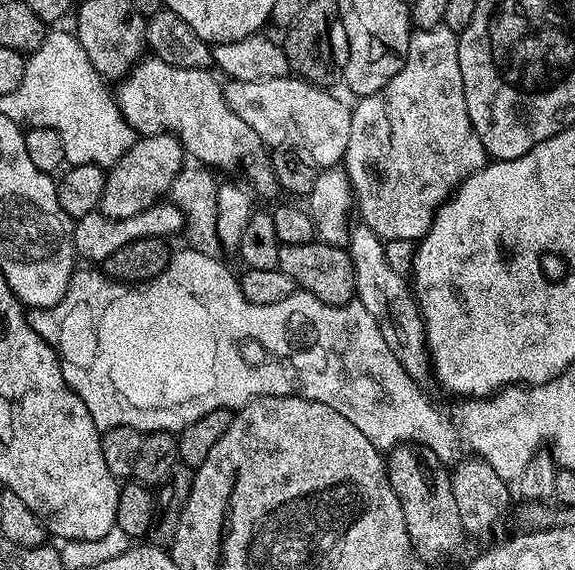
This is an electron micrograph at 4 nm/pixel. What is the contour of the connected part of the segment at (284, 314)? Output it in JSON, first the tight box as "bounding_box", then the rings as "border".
{"bounding_box":[29,246,455,462],"border":[[[184,246],[183,249],[176,251],[172,255],[171,260],[167,264],[167,268],[163,271],[160,276],[153,277],[152,280],[146,282],[120,282],[118,280],[112,280],[110,276],[104,274],[99,270],[91,270],[95,272],[83,272],[83,270],[76,270],[74,274],[71,275],[71,281],[69,286],[65,290],[65,294],[59,302],[54,304],[52,308],[33,308],[29,312],[29,323],[33,331],[37,334],[41,334],[41,338],[45,342],[49,342],[49,346],[54,348],[56,352],[59,353],[59,359],[66,369],[67,385],[70,386],[75,393],[81,398],[81,402],[85,402],[85,410],[89,410],[89,418],[93,418],[93,422],[97,425],[100,430],[106,430],[109,428],[116,428],[117,426],[129,426],[133,430],[137,430],[141,433],[148,432],[169,432],[172,434],[178,434],[182,432],[183,428],[189,422],[197,422],[197,418],[201,418],[205,414],[209,414],[213,410],[218,408],[230,408],[232,410],[238,410],[242,408],[244,404],[247,404],[250,400],[256,400],[258,396],[304,396],[307,400],[316,400],[321,402],[325,406],[333,406],[333,410],[337,410],[337,414],[343,415],[345,418],[349,418],[349,422],[353,422],[353,426],[357,426],[357,430],[361,430],[361,434],[365,434],[365,438],[369,438],[369,442],[373,442],[373,446],[380,450],[390,450],[400,444],[410,444],[412,446],[422,446],[433,450],[437,453],[440,460],[447,462],[450,461],[450,456],[455,452],[455,420],[451,416],[446,416],[439,408],[434,408],[425,397],[419,393],[420,386],[414,379],[411,378],[410,374],[402,368],[400,362],[397,362],[397,358],[393,356],[393,352],[385,346],[385,341],[381,336],[381,330],[379,329],[379,322],[375,321],[372,314],[365,310],[365,307],[358,302],[348,302],[346,304],[326,304],[321,302],[321,298],[317,298],[313,294],[304,292],[302,290],[296,290],[293,294],[289,294],[281,302],[273,302],[272,304],[251,304],[247,299],[243,297],[242,287],[237,283],[237,276],[234,276],[225,265],[219,261],[220,257],[218,255],[206,256],[204,252],[199,252],[195,248],[190,246]]]}

